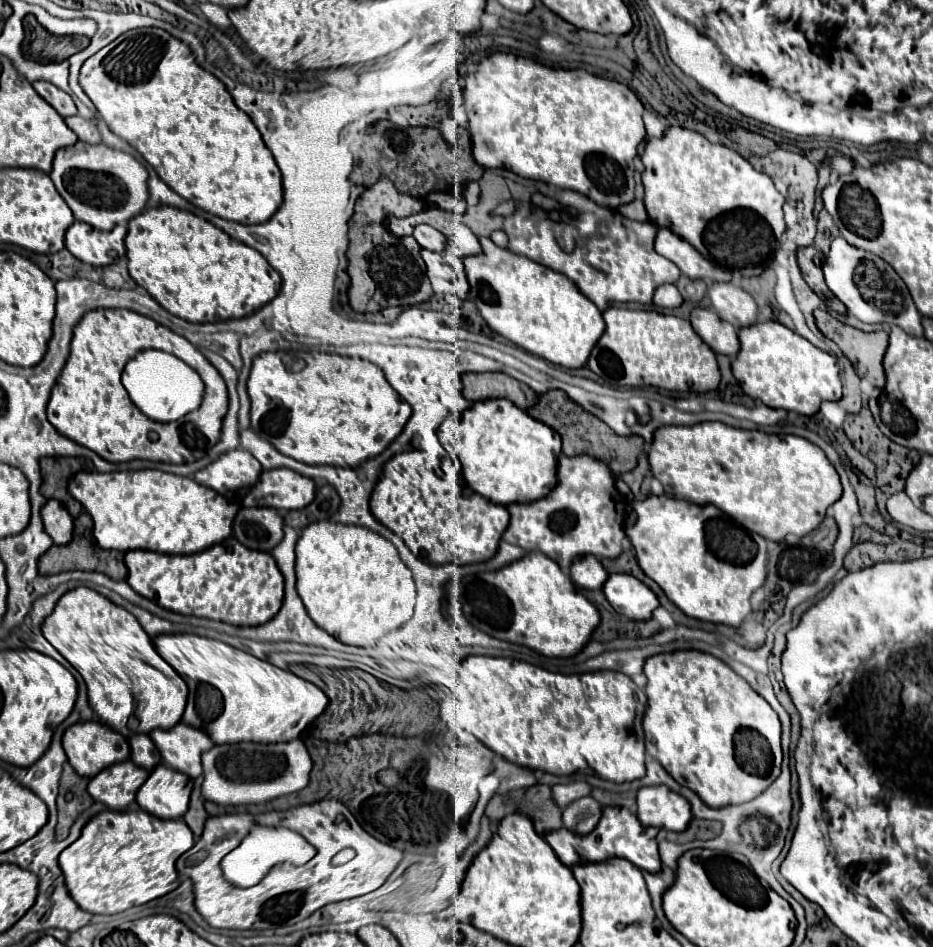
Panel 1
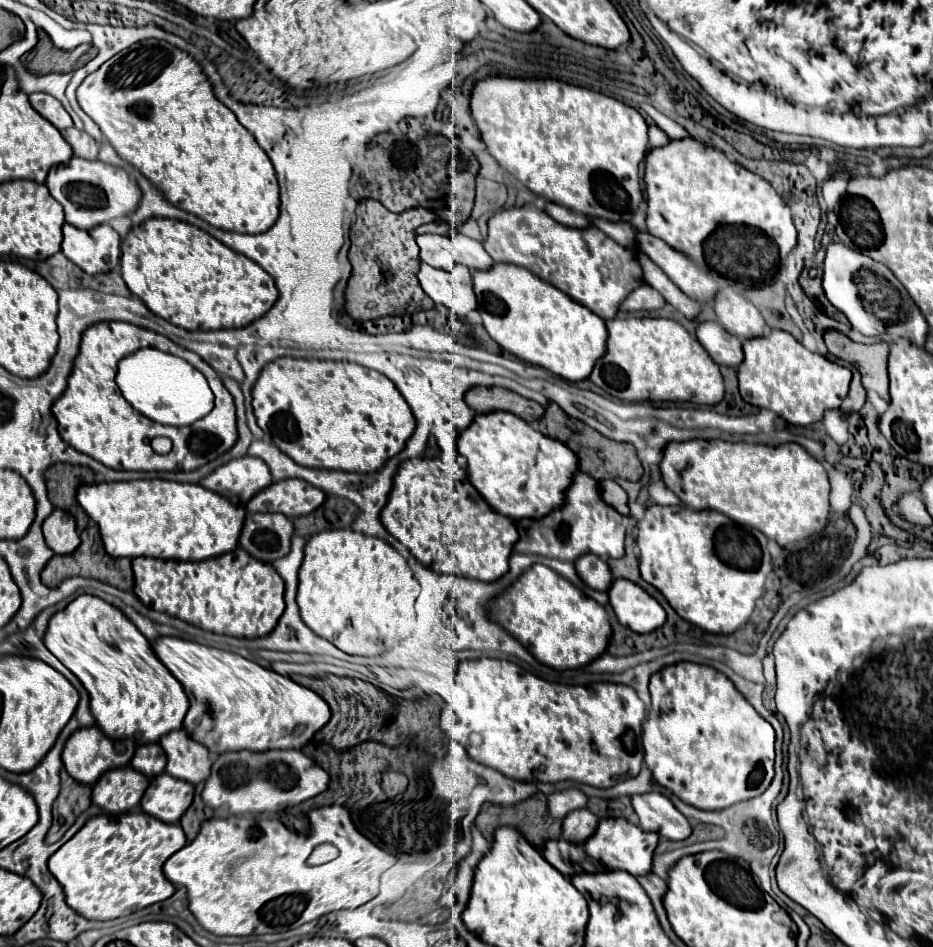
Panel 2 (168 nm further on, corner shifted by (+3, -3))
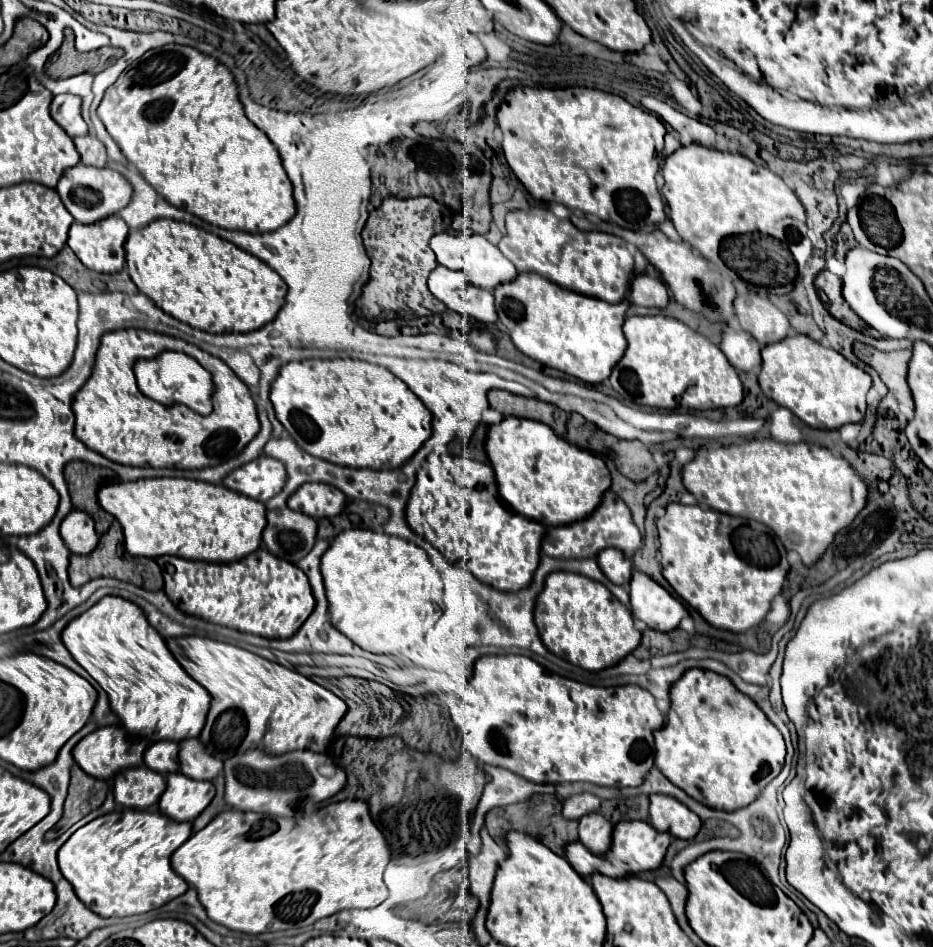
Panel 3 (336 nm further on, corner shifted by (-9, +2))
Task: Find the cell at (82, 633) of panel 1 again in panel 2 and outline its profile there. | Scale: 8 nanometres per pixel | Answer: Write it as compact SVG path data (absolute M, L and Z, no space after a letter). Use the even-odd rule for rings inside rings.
M79 595L73 599L65 609L57 611L47 625L45 637L43 637L47 649L65 663L65 667L79 677L83 687L87 689L91 701L91 713L95 717L95 723L107 737L111 739L133 739L141 743L157 743L159 737L179 729L183 725L183 717L189 709L187 695L183 693L183 687L163 665L159 665L159 659L155 653L151 653L151 643L145 639L143 633L113 605L105 603L99 597L93 595Z

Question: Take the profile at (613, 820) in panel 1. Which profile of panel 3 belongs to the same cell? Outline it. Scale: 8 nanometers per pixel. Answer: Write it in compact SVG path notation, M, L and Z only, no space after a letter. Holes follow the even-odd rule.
M619 822L613 830L613 846L605 856L595 856L581 842L573 842L567 846L567 860L577 870L577 874L583 878L593 876L595 872L609 876L609 878L623 878L627 874L637 874L637 872L659 868L665 858L667 846L669 846L667 832L657 832L647 822Z

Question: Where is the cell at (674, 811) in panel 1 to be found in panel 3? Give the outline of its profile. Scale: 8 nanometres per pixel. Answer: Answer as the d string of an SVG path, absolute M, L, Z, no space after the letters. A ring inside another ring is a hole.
M651 794L651 824L659 832L689 840L701 828L701 818L673 796Z

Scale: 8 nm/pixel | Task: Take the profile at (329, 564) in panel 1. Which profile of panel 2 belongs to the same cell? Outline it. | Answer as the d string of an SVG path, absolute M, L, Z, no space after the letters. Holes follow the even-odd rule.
M329 529L311 535L305 545L297 589L301 619L319 637L325 637L349 655L379 655L393 643L405 639L411 633L411 625L415 623L413 605L417 595L419 583L415 581L407 561L383 539L367 537L351 529Z

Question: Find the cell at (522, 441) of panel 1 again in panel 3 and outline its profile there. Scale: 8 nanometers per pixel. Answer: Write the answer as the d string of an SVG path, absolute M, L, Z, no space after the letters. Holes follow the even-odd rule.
M515 416L503 418L503 422L489 428L485 450L489 454L491 466L497 476L499 494L519 514L531 520L539 520L543 526L563 526L563 524L573 524L587 518L599 506L601 496L611 488L609 468L601 458L567 444L547 424L541 424L535 420L525 420Z

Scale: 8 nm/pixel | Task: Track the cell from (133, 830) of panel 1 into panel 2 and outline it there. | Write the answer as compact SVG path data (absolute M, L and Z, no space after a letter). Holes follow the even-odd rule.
M101 813L91 817L49 859L49 871L61 883L67 905L85 919L107 921L131 915L147 905L165 901L175 893L165 877L165 861L187 845L185 833L175 823L163 823L147 813ZM157 873L157 875L145 875Z

